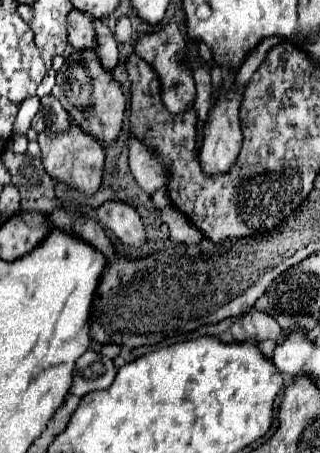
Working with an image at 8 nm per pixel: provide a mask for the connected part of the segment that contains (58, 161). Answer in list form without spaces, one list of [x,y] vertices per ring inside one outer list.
[[[71,121],[71,127],[63,133],[57,133],[55,137],[47,137],[47,133],[41,133],[37,139],[39,147],[41,147],[41,161],[45,171],[61,181],[67,183],[71,187],[77,187],[79,191],[83,191],[87,197],[91,197],[99,185],[101,185],[101,175],[103,175],[103,159],[105,159],[105,147],[101,145],[101,141],[93,135],[89,135],[87,131],[83,131],[81,127],[77,127]]]

